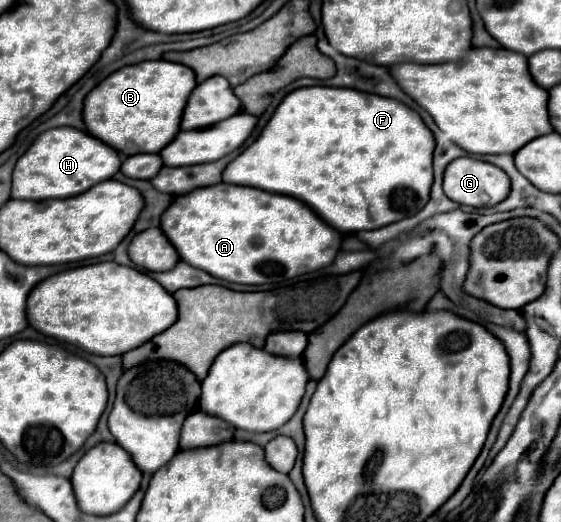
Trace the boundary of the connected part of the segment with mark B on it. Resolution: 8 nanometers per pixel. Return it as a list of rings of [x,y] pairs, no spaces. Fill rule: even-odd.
[[[151,60],[125,66],[87,94],[83,120],[91,136],[127,156],[137,152],[161,152],[179,132],[183,108],[195,86],[195,72],[177,62]]]

